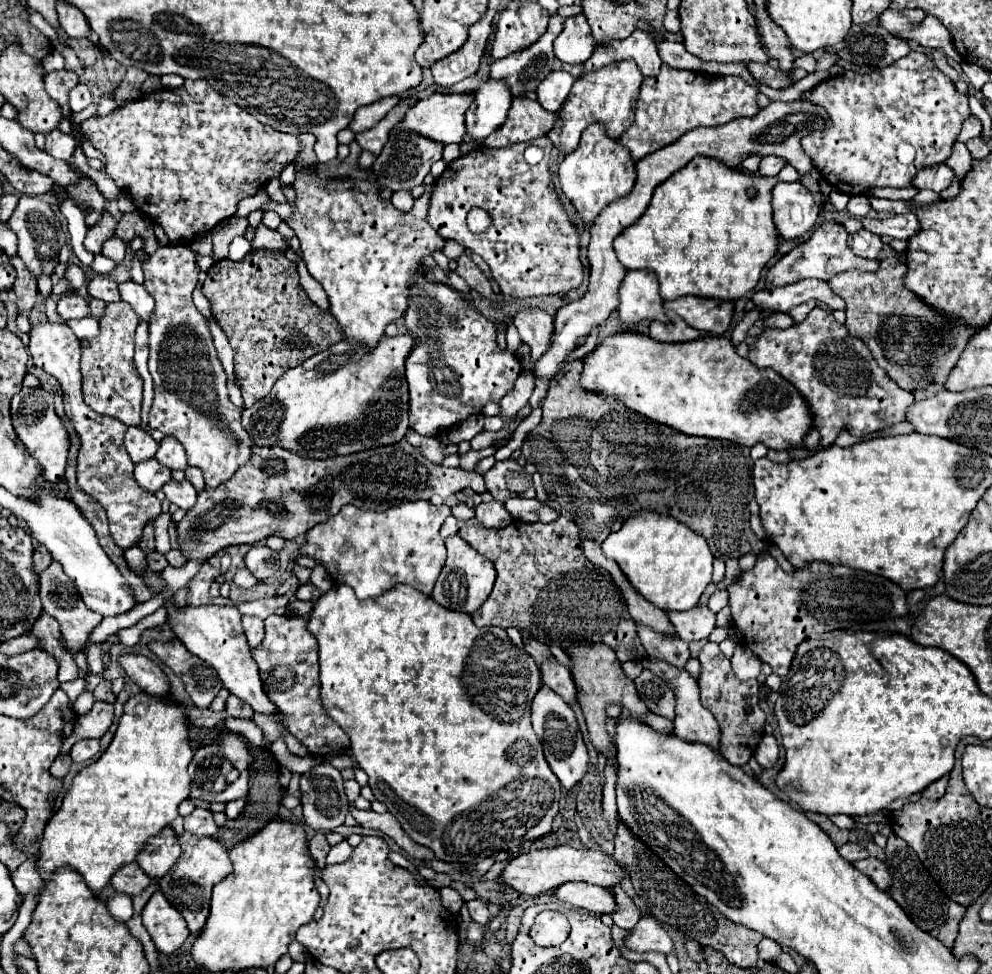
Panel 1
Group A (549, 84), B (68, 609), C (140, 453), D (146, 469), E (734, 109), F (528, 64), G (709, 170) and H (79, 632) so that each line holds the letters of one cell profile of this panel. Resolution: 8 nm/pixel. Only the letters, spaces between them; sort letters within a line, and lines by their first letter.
A
B H
C
D
E
F
G

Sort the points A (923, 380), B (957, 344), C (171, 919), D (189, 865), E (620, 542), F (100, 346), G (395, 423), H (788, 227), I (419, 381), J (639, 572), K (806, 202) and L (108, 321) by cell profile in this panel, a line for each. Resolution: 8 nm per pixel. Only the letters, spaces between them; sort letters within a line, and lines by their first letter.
A B
C
D
E J
F L
G
H K
I

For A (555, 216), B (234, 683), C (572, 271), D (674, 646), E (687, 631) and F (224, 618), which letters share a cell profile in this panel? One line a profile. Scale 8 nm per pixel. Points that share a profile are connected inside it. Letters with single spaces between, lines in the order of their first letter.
A C
B F
D
E

